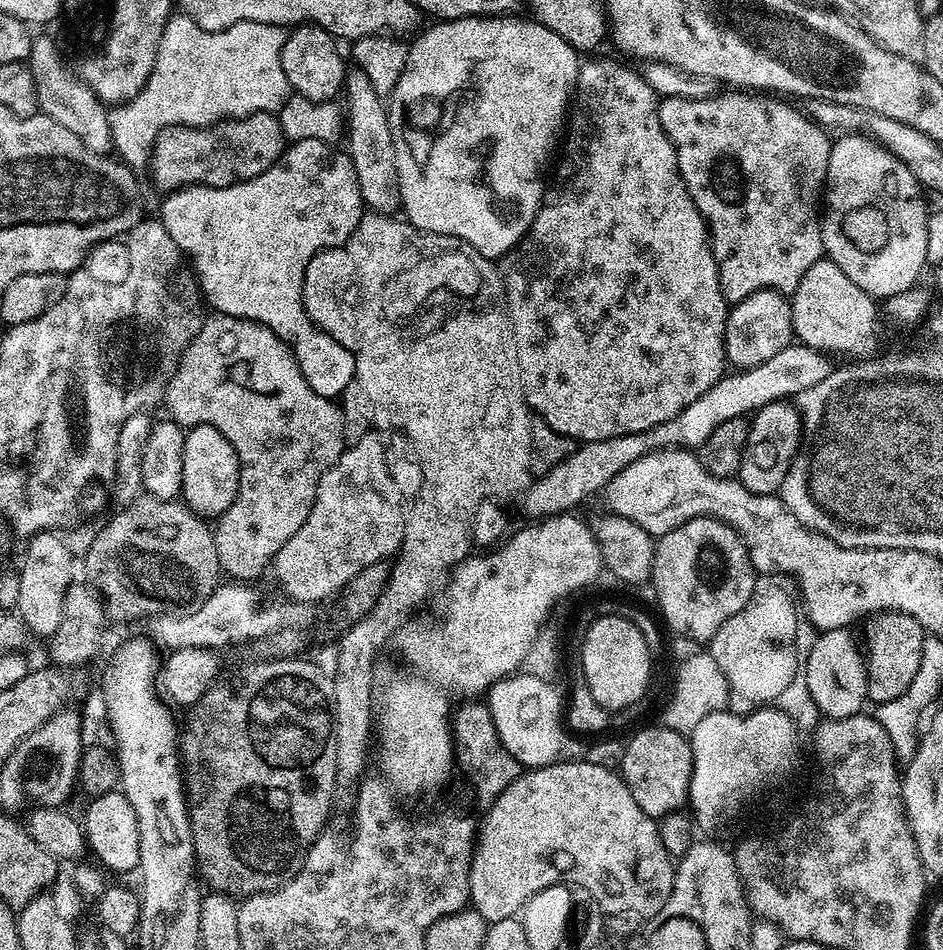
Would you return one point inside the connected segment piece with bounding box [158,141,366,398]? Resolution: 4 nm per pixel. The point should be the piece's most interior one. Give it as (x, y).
(249, 243)

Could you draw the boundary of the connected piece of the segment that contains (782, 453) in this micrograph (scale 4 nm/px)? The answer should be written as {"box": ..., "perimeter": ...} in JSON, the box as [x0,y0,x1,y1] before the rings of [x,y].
{"box":[738,402,802,496],"perimeter":[[[777,402],[762,406],[751,417],[748,426],[748,441],[742,454],[738,479],[742,487],[759,496],[779,493],[788,468],[792,465],[792,459],[802,442],[801,413],[788,404],[791,403]]]}

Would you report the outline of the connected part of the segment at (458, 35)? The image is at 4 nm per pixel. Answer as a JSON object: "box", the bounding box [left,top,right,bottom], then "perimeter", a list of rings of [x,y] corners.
{"box":[386,14,582,262],"perimeter":[[[520,14],[467,16],[461,20],[446,20],[433,25],[433,28],[426,29],[413,44],[410,44],[404,72],[398,78],[386,104],[396,155],[400,208],[408,223],[414,227],[424,232],[458,238],[474,246],[474,250],[478,250],[478,254],[482,254],[487,260],[496,262],[524,239],[528,227],[534,222],[537,210],[540,209],[540,201],[543,200],[546,191],[546,184],[540,181],[540,171],[543,170],[552,147],[555,144],[557,147],[558,137],[565,127],[570,97],[576,86],[582,60],[576,49],[570,46],[570,42],[566,42],[566,38],[558,38],[554,30],[542,26],[537,20],[531,18],[523,20]]]}

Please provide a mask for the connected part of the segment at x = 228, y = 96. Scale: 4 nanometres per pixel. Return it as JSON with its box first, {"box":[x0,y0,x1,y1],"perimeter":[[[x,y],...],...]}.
{"box":[109,14,288,173],"perimeter":[[[187,14],[173,15],[165,26],[158,42],[153,72],[132,100],[115,105],[109,111],[110,134],[115,155],[133,172],[143,173],[150,164],[152,143],[163,128],[170,124],[182,124],[189,128],[203,128],[218,124],[221,120],[248,116],[252,112],[276,114],[288,100],[288,79],[282,70],[280,55],[286,32],[278,24],[259,24],[243,20],[220,32],[208,32],[196,25]]]}

